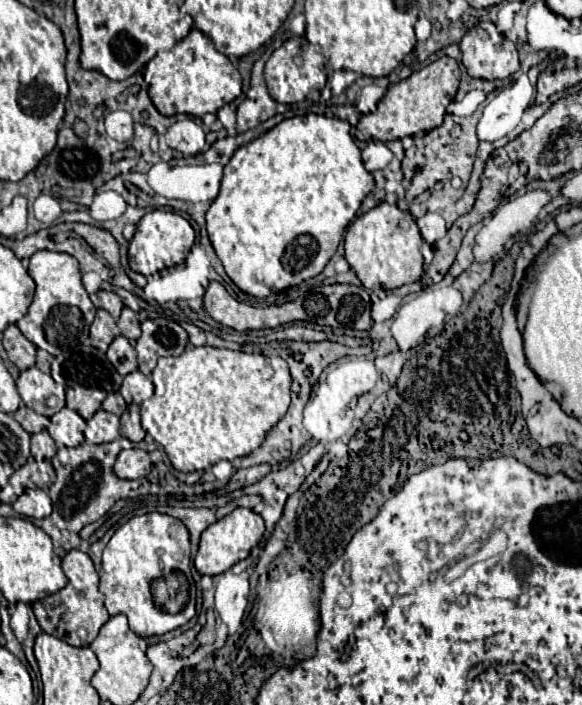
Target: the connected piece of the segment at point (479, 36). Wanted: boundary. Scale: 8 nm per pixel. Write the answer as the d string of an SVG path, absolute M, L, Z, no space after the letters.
M480 22L460 42L462 64L472 78L498 80L520 70L516 46L492 22Z

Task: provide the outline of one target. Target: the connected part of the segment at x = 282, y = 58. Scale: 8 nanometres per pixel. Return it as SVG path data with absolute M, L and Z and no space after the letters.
M290 38L284 42L266 62L264 78L270 96L282 104L302 102L312 90L322 90L326 84L326 58L318 44L310 44L306 38Z

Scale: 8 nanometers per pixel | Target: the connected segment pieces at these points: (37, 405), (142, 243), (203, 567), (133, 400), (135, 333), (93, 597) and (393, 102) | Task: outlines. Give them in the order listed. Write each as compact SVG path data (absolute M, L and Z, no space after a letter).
M36 366L20 372L16 386L24 404L32 408L36 414L50 418L66 404L64 387L52 380L50 374L44 374Z
M164 210L148 212L136 224L136 234L134 234L134 238L130 240L130 246L128 246L128 262L130 262L130 268L134 272L140 272L144 276L150 276L150 274L156 274L156 272L164 270L164 268L182 264L186 260L186 256L188 256L194 240L196 240L194 228L180 214L164 212Z
M236 508L234 512L230 512L228 516L224 516L218 522L214 522L212 526L208 526L202 532L200 548L198 548L198 554L194 558L196 570L200 574L208 574L208 576L222 574L230 566L234 566L236 562L244 560L250 554L250 550L262 540L262 534L264 534L264 520L262 520L262 516L252 512L250 508Z
M140 370L128 374L120 386L120 394L124 396L126 404L142 404L154 394L154 384L148 376L144 376Z
M130 308L122 310L122 314L118 318L118 328L120 328L122 336L126 336L130 342L136 342L140 336L140 322Z
M70 550L62 558L62 570L68 578L68 584L56 594L50 594L44 600L32 604L36 620L46 634L52 634L72 646L90 646L90 642L98 636L102 624L110 618L104 606L104 596L98 590L98 572L90 556L80 550Z
M442 56L430 66L414 72L406 80L390 86L386 96L378 104L374 114L364 114L356 126L355 137L362 142L370 140L400 140L404 136L414 136L418 132L428 132L442 124L446 106L454 100L460 84L460 68L454 58Z

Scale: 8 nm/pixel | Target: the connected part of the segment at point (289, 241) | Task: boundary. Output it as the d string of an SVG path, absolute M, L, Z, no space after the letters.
M318 114L294 116L234 152L224 166L220 194L206 212L206 230L232 282L249 295L265 298L324 270L362 200L372 190L374 178L362 164L360 148L350 136L348 122Z

